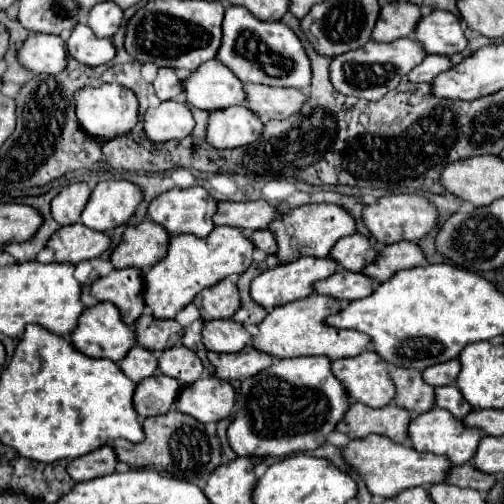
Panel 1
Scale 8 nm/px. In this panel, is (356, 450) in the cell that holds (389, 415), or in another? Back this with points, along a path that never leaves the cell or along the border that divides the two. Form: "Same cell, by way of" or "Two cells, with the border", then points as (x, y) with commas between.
Two cells, with the border (350, 441), (353, 439), (364, 439), (372, 434), (377, 434), (385, 436), (398, 444), (410, 444)

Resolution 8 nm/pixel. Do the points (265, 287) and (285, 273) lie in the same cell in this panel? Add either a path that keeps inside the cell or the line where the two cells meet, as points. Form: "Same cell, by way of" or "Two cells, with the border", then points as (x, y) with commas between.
Same cell, by way of (270, 273)

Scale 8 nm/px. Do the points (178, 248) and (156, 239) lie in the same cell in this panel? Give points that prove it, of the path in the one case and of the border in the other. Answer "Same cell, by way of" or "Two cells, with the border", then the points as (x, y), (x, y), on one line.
Two cells, with the border (142, 272), (146, 272), (146, 270), (149, 270), (151, 268), (151, 265), (157, 264), (160, 260), (163, 260), (166, 257), (168, 244), (171, 236)

